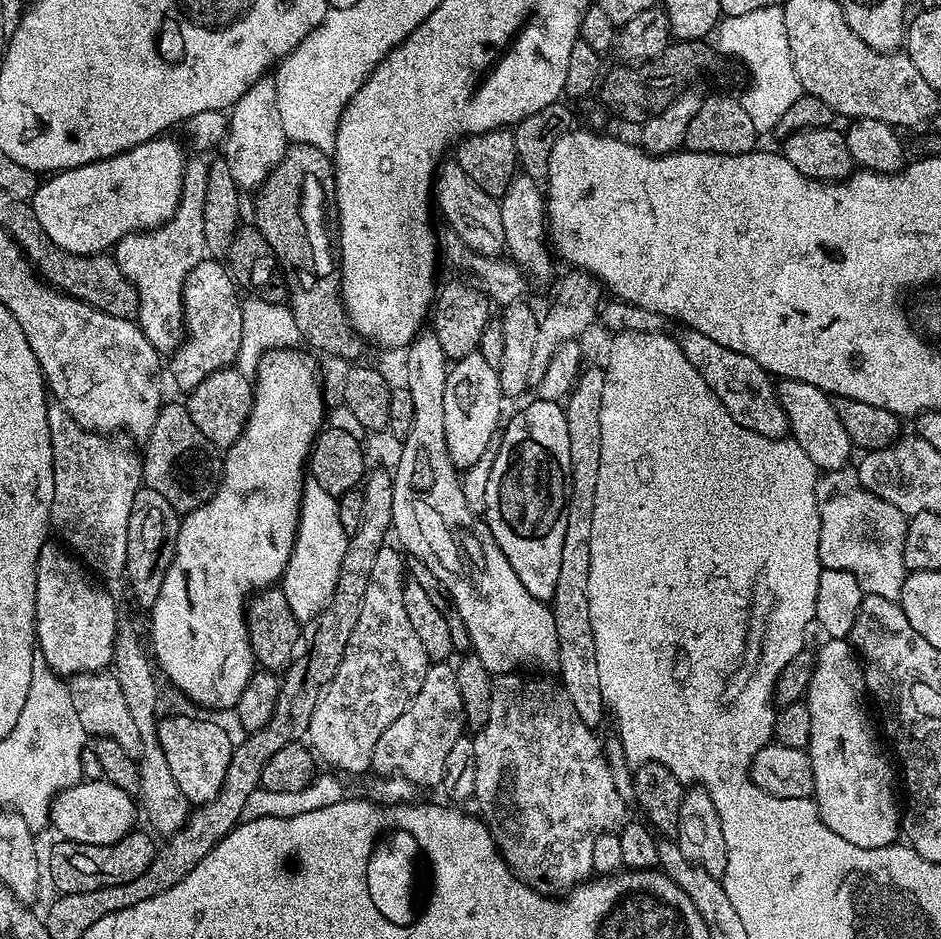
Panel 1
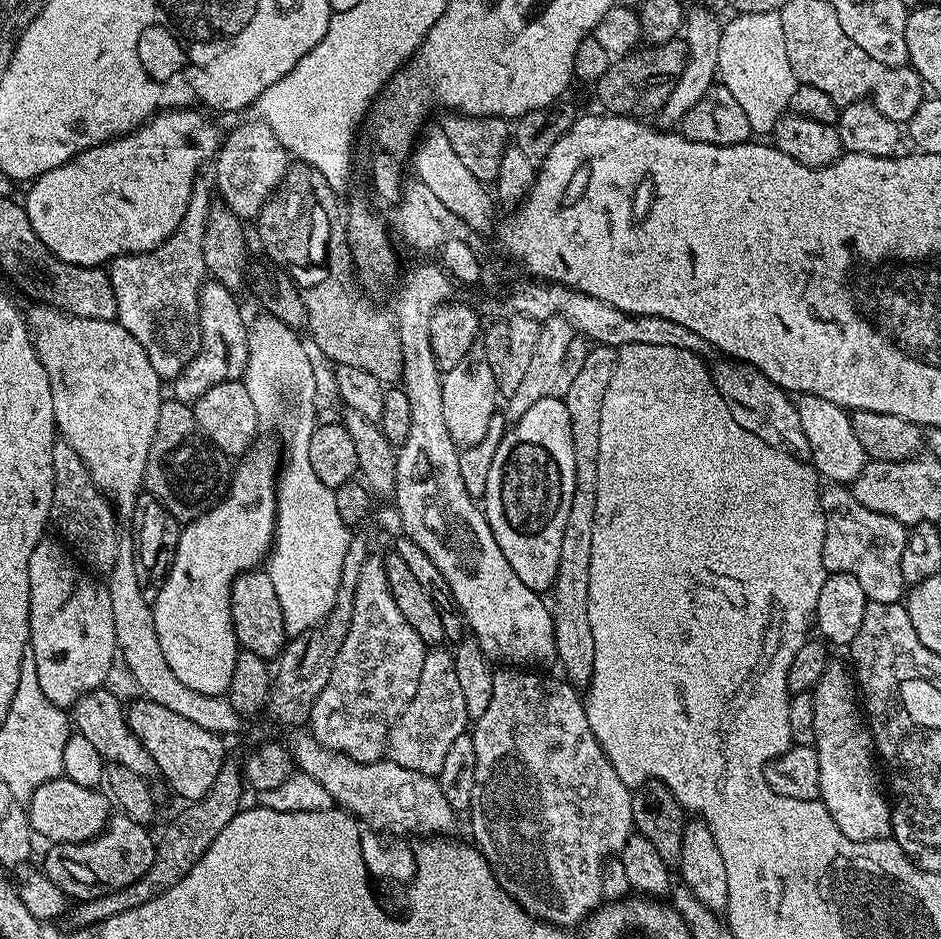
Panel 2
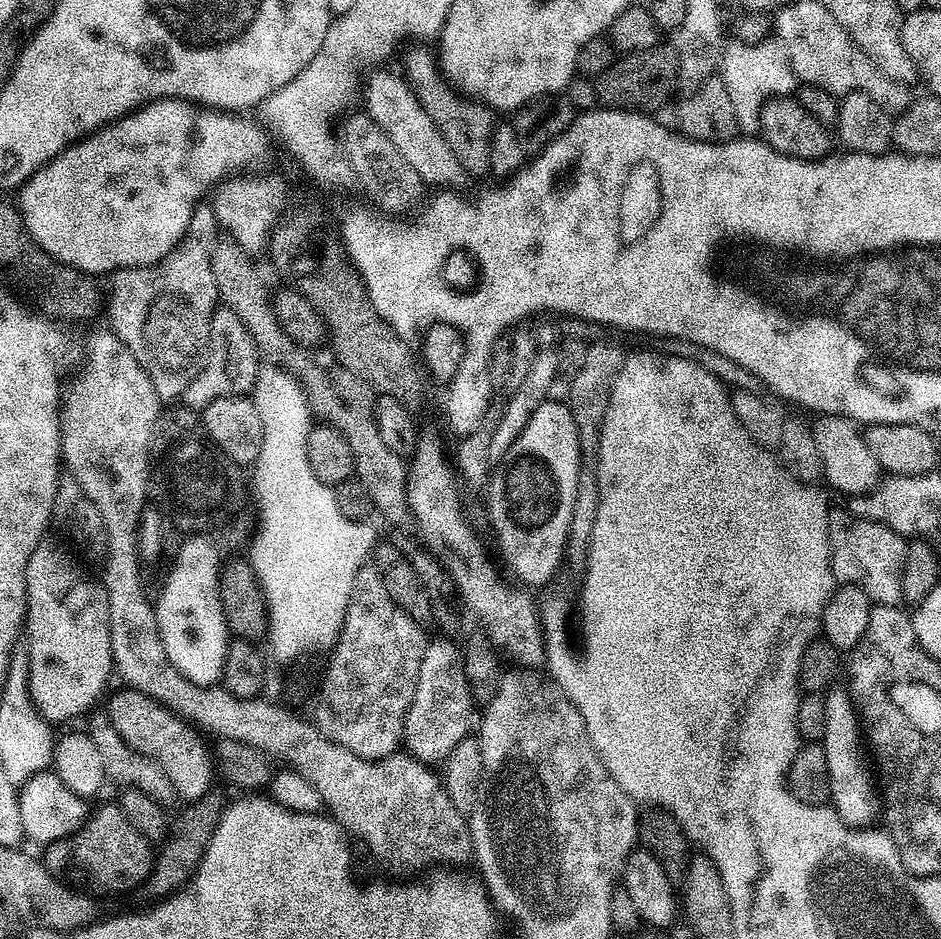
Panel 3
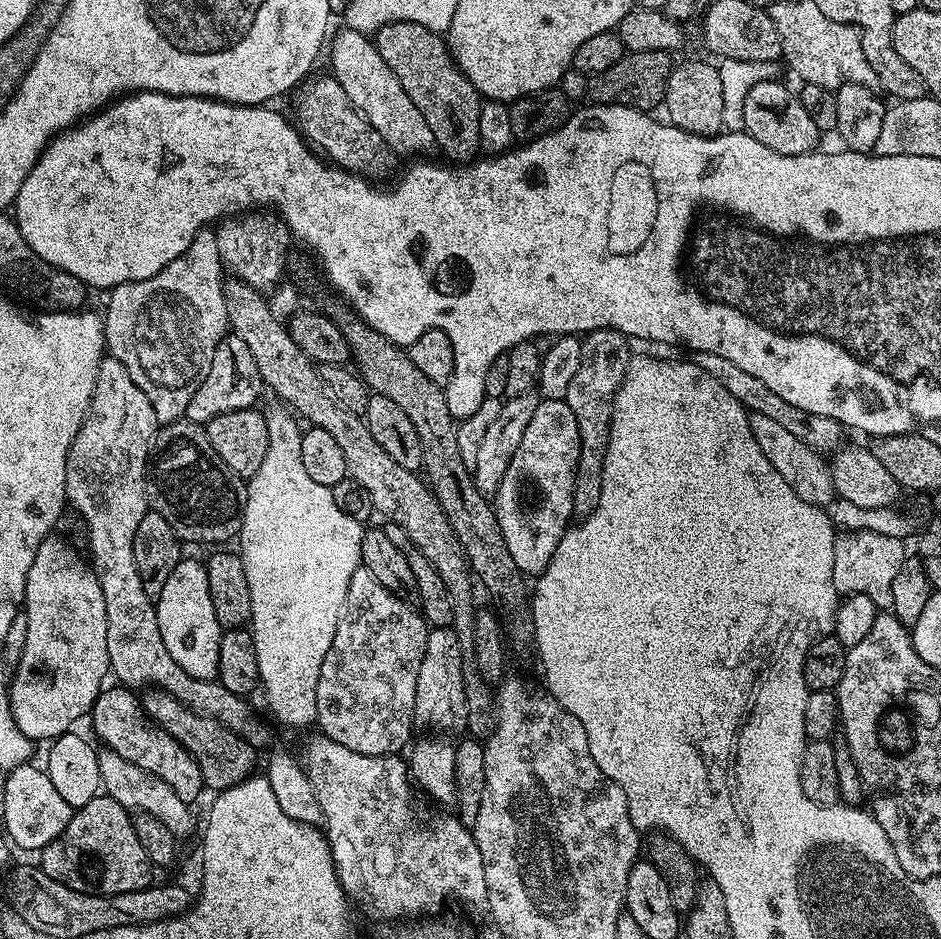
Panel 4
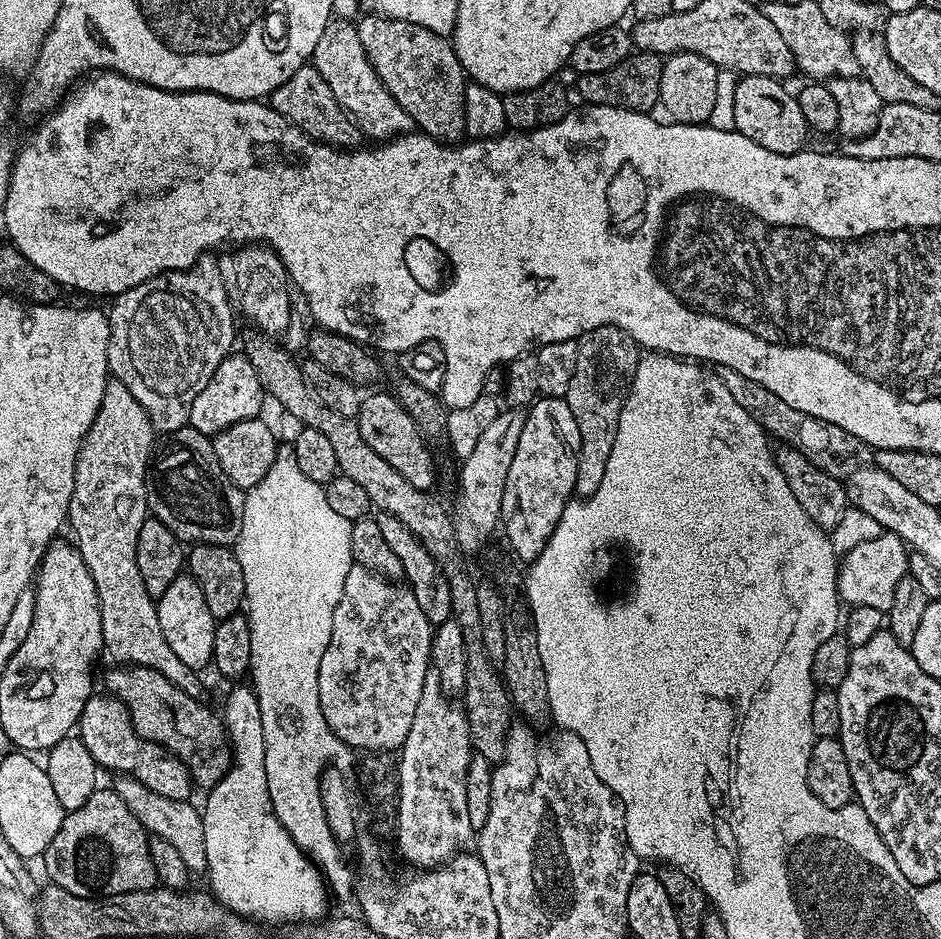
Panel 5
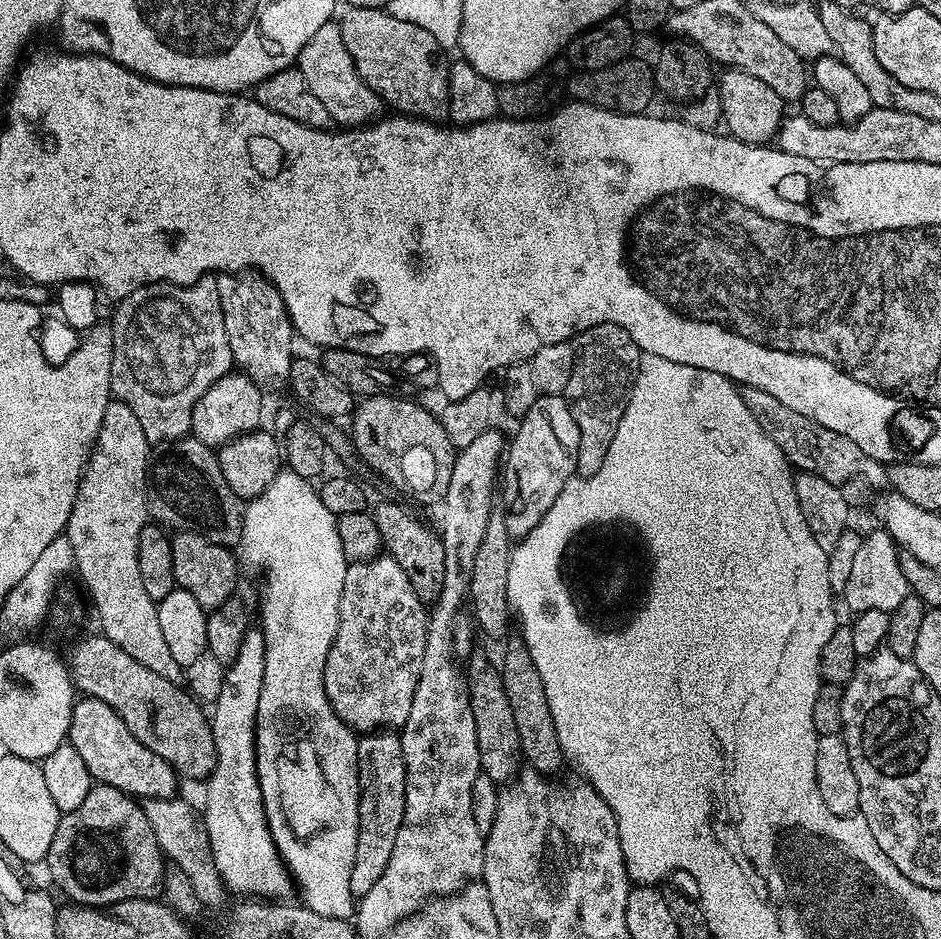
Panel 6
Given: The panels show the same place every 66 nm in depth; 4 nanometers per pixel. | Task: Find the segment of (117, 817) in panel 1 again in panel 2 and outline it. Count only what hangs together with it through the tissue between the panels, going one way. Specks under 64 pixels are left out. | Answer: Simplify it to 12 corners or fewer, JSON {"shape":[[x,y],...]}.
{"shape":[[67,778],[42,782],[27,801],[37,837],[92,840],[110,823],[103,791]]}

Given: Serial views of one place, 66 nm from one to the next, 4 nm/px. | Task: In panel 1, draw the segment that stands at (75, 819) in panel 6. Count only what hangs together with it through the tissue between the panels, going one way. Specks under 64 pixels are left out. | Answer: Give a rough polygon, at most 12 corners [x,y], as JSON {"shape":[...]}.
{"shape":[[141,830],[106,846],[61,839],[46,856],[57,893],[129,884],[156,857]]}

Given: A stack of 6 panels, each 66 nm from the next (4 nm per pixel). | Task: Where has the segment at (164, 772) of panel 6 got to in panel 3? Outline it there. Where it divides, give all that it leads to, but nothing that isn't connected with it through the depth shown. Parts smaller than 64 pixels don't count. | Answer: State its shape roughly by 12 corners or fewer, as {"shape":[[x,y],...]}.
{"shape":[[127,686],[106,715],[135,752],[166,770],[181,801],[209,795],[209,741]]}

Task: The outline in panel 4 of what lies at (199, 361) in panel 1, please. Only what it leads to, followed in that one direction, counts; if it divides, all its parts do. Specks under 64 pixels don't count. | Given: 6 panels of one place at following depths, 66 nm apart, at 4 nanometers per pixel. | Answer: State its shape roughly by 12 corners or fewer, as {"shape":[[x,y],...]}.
{"shape":[[228,334],[184,416],[208,425],[251,408],[266,385],[254,354]]}

